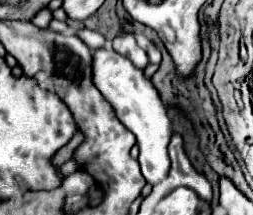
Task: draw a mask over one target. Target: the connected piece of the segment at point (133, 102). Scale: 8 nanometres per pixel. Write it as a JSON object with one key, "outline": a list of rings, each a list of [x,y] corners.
{"outline":[[[101,48],[93,52],[93,82],[95,86],[105,94],[105,98],[111,102],[119,122],[131,130],[137,138],[139,146],[139,164],[141,172],[147,180],[147,184],[155,184],[161,178],[165,178],[171,160],[167,154],[167,146],[171,140],[171,120],[167,116],[167,108],[153,86],[153,82],[145,76],[143,68],[137,68],[129,58],[123,58],[121,54],[113,52],[111,48]]]}

